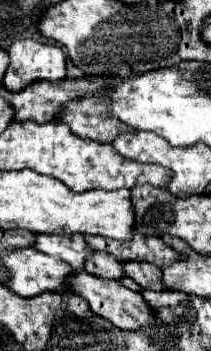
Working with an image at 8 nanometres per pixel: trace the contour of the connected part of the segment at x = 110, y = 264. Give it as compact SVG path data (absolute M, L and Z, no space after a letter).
M93 252L87 258L85 270L89 274L93 274L93 276L107 278L107 280L121 280L125 276L123 266L119 264L119 260L115 256L111 256L111 254L105 254L105 252Z

